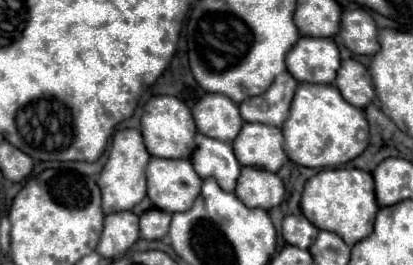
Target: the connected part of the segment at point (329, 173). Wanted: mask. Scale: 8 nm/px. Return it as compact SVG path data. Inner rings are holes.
M328 168L312 176L302 192L302 214L320 230L338 234L350 248L370 236L378 204L374 198L374 180L370 172L358 168Z

